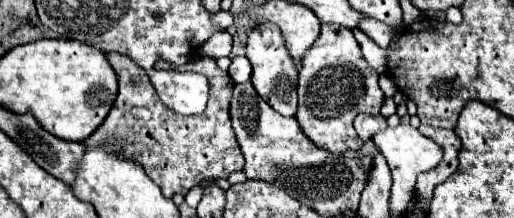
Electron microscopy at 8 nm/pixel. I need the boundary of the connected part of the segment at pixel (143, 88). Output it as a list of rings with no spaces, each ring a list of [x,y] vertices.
[[[106,53],[106,59],[118,77],[118,97],[104,123],[82,141],[84,149],[100,147],[124,159],[138,161],[144,167],[144,173],[162,189],[164,197],[172,197],[174,193],[186,195],[194,185],[200,185],[206,179],[228,179],[232,171],[244,169],[244,157],[232,131],[228,113],[234,83],[214,59],[204,57],[178,67],[182,72],[202,73],[210,83],[210,99],[200,115],[180,115],[160,103],[148,73],[130,57],[122,53]]]

